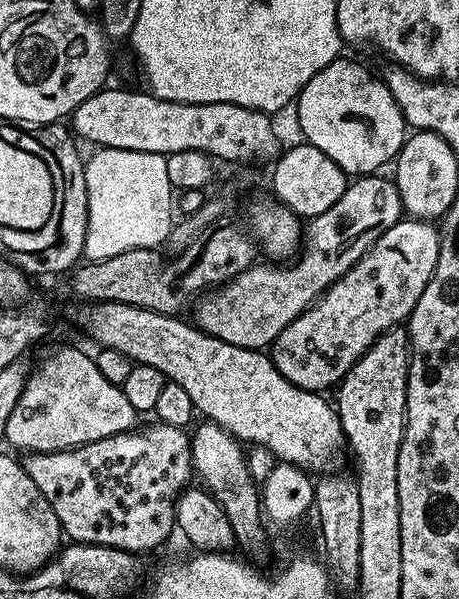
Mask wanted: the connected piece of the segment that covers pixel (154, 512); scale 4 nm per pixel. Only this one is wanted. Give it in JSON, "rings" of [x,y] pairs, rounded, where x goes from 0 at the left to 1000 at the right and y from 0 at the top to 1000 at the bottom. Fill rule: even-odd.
{"rings":[[[353,705],[333,708],[318,710],[312,716],[294,713],[283,721],[261,726],[235,726],[235,733],[209,733],[209,740],[192,740],[163,750],[142,750],[120,756],[68,756],[54,765],[57,791],[65,795],[70,806],[78,806],[78,813],[87,813],[87,826],[96,826],[96,833],[105,833],[113,853],[122,853],[122,866],[135,876],[137,891],[155,905],[174,910],[233,910],[246,917],[268,917],[281,923],[309,927],[316,925],[316,917],[336,917],[342,910],[357,908],[368,900],[370,888],[381,888],[379,841],[399,818],[407,815],[410,805],[405,801],[418,796],[414,730],[405,716],[386,716]]]}

